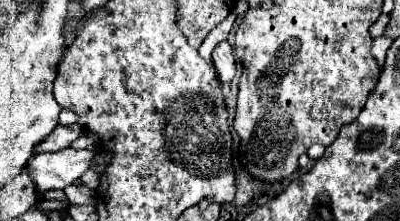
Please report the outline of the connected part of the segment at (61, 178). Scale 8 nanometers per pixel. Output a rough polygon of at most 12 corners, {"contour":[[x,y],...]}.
{"contour":[[93,151],[39,153],[29,173],[39,193],[73,185]]}

